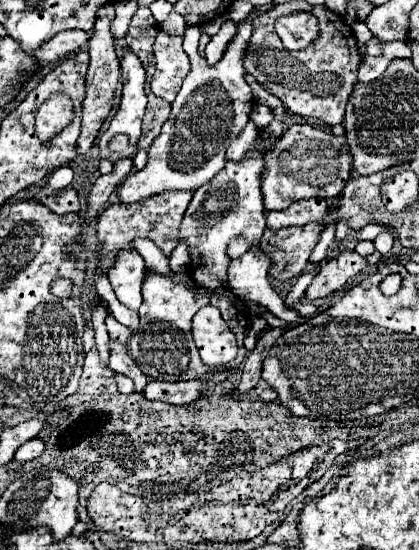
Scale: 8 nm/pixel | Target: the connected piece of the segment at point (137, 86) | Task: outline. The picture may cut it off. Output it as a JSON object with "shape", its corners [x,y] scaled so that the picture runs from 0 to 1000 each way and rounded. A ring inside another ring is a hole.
{"shape":[[[298,98],[289,105],[294,131],[294,175],[279,205],[255,235],[234,255],[239,289],[274,296],[294,287],[310,287],[327,275],[327,255],[339,244],[339,216],[346,205],[346,124],[322,98]],[[274,244],[308,244],[313,262],[303,276],[260,276],[258,262]]]}

